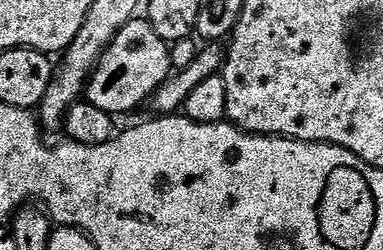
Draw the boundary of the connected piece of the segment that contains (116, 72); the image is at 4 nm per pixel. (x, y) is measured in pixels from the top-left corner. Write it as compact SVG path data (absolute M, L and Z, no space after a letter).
M147 18L131 19L104 50L104 56L92 72L86 88L87 102L93 103L113 117L121 117L120 115L142 106L143 103L145 106L173 71L169 44L165 43L162 37L158 37L158 33L154 33Z

